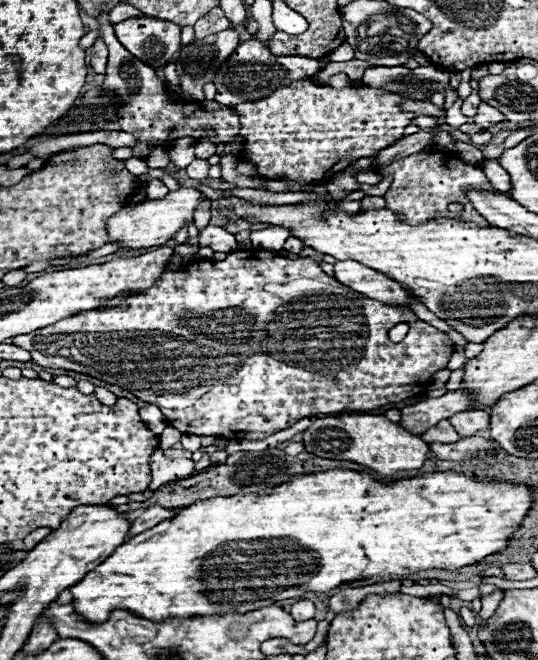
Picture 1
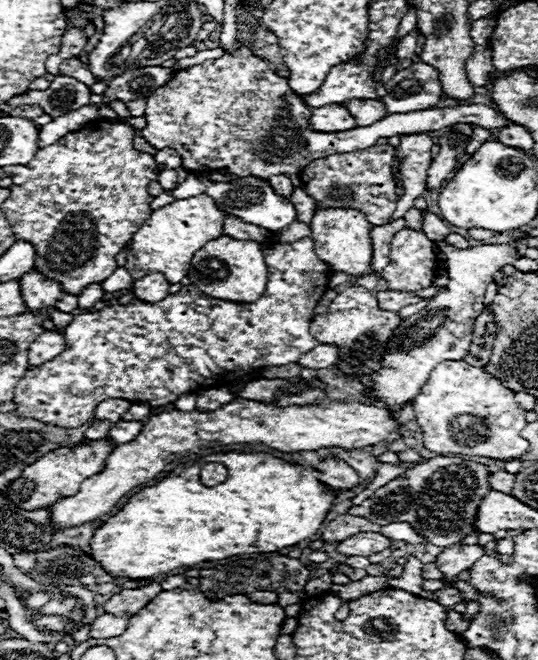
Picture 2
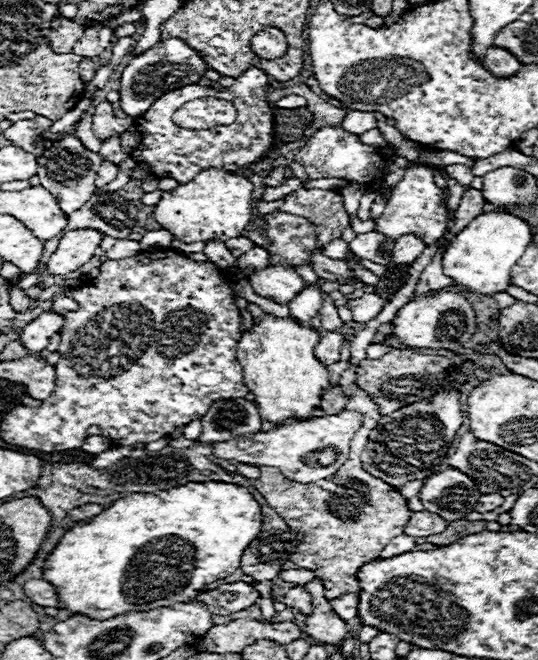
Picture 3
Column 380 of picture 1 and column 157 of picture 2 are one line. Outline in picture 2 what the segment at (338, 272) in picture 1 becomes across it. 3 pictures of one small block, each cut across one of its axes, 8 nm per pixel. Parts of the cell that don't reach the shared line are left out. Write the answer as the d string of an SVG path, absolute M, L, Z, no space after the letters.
M154 272L154 274L148 274L134 282L132 296L134 296L134 300L152 304L152 302L158 302L164 296L168 296L168 286L170 286L170 282L162 274Z

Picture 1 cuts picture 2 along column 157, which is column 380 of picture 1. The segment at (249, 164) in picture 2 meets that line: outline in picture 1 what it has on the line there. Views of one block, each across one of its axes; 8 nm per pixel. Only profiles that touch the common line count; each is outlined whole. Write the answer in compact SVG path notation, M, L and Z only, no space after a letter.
M300 80L290 86L278 88L266 100L238 104L234 110L240 116L240 138L242 138L242 156L244 160L258 166L258 174L268 180L298 182L304 190L312 190L316 182L326 182L334 172L348 168L358 158L372 156L374 152L394 144L404 136L404 128L410 124L414 114L402 112L402 96L374 90L374 88L344 88L334 90L332 86L318 86L312 80Z

